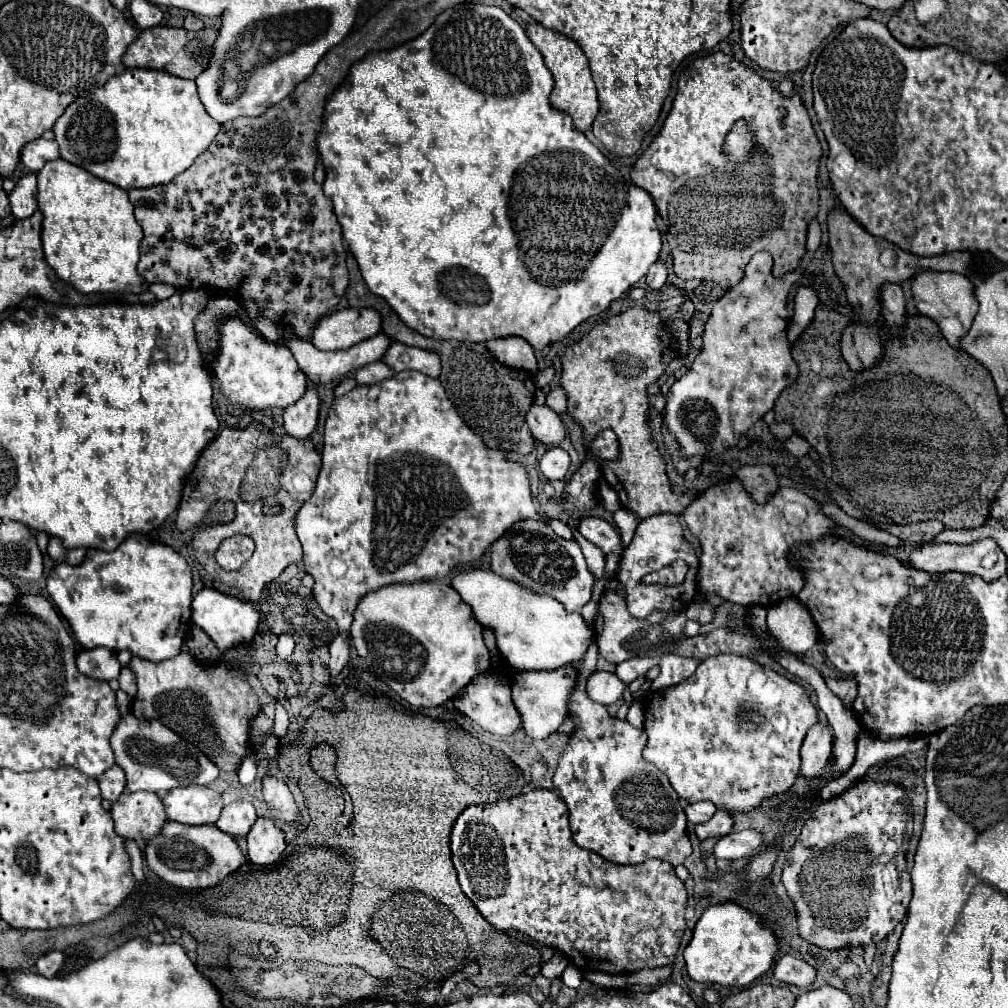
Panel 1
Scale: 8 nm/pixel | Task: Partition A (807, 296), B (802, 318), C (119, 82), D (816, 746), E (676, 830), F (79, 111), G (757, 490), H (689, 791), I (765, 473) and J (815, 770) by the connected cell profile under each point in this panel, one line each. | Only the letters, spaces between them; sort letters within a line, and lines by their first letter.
A B
C F
D J
E
G I
H

